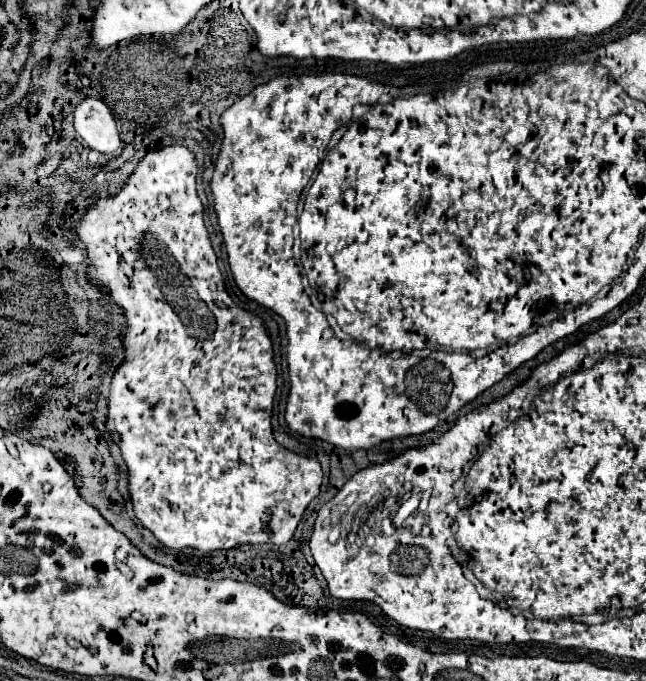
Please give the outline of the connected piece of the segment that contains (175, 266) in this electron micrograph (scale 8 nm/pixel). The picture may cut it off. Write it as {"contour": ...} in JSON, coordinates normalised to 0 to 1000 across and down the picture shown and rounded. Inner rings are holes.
{"contour":[[[257,214],[238,223],[229,223],[211,253],[201,258],[195,273],[183,288],[167,294],[152,294],[142,302],[124,329],[124,352],[136,361],[136,376],[146,385],[136,394],[136,408],[142,417],[161,420],[167,432],[195,455],[198,479],[192,482],[192,514],[195,532],[173,552],[170,587],[167,587],[167,634],[176,649],[189,661],[189,673],[198,681],[198,717],[207,740],[211,761],[260,805],[303,805],[310,811],[353,808],[368,799],[443,799],[477,740],[492,728],[498,711],[498,687],[486,673],[467,673],[437,655],[421,640],[418,608],[421,608],[421,584],[427,576],[427,540],[421,532],[421,502],[406,479],[406,473],[368,452],[347,423],[344,402],[337,396],[334,373],[328,367],[325,349],[319,347],[316,332],[316,302],[303,285],[303,256],[307,244],[300,238],[300,226],[285,214]]]}

